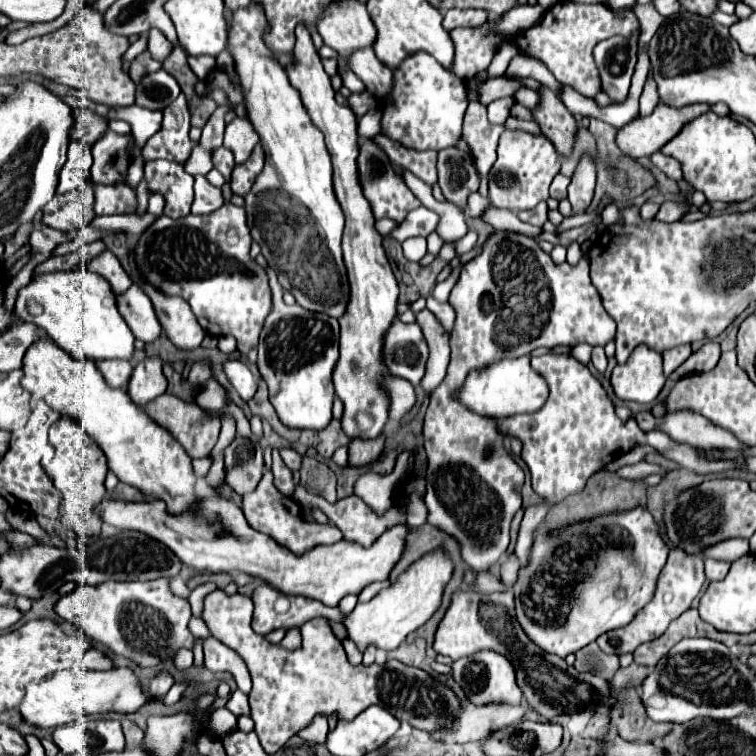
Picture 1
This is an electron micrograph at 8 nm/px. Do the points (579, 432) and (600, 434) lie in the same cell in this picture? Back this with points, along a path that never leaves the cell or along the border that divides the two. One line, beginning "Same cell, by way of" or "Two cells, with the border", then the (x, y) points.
Same cell, by way of (590, 435)

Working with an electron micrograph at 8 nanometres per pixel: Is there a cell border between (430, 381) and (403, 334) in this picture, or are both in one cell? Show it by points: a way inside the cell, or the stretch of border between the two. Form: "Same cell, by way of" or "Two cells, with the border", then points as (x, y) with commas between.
Two cells, with the border (417, 322), (421, 326), (421, 329), (423, 330), (423, 335), (428, 345), (428, 361), (426, 362), (425, 374), (423, 375), (421, 381)

